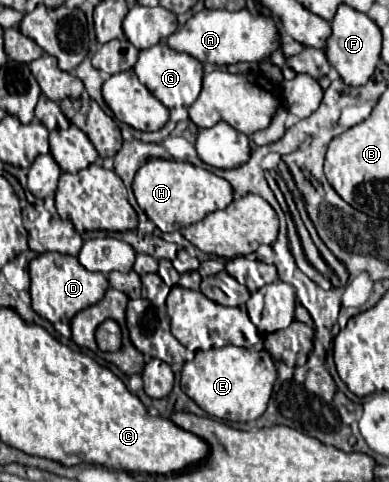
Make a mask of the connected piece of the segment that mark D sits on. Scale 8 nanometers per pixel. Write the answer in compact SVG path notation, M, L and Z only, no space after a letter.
M44 252L30 262L30 298L32 310L56 324L60 320L72 320L72 316L96 302L100 302L108 290L108 278L102 272L86 270L78 258L56 252Z

